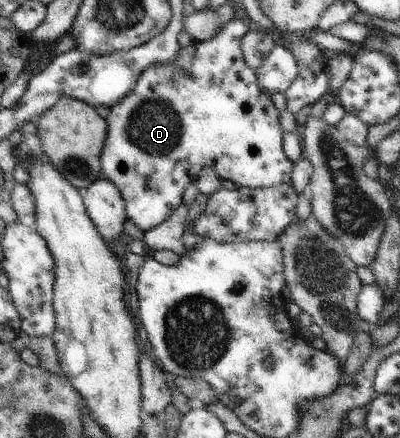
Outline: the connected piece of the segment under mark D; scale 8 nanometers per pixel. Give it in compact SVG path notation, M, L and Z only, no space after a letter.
M232 19L226 23L210 41L195 42L189 47L180 49L176 61L172 65L152 65L146 69L138 79L132 93L118 105L111 108L106 119L108 134L100 157L101 175L100 178L110 181L120 193L125 203L127 220L133 225L140 227L142 231L150 231L161 225L180 207L184 191L197 181L198 175L205 169L210 168L221 180L230 180L239 188L262 188L273 187L281 184L290 184L294 164L288 160L283 151L284 131L280 125L280 112L274 106L270 96L266 95L256 79L256 72L246 65L242 54L242 39L252 25L240 19Z

